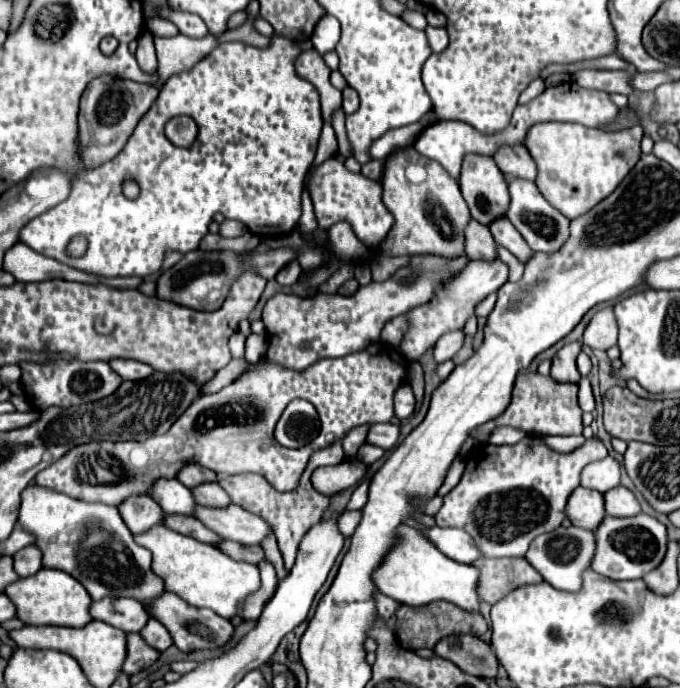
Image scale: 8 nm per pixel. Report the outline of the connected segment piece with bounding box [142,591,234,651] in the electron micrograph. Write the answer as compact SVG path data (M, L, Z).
M164 591L162 595L158 595L158 599L150 599L150 603L142 603L146 605L146 611L150 613L150 617L158 619L168 633L172 635L174 645L180 651L194 651L194 649L216 649L216 647L224 647L228 645L230 637L232 637L232 623L220 615L216 615L210 609L198 609L188 605L186 601L182 601L178 595Z

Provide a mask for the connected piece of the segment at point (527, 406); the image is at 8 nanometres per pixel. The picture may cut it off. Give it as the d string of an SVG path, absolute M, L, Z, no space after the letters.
M538 371L520 373L514 383L514 393L508 409L499 417L472 431L472 437L487 443L496 427L512 426L526 433L540 435L582 435L582 411L578 407L578 385L558 383L552 377L544 377Z

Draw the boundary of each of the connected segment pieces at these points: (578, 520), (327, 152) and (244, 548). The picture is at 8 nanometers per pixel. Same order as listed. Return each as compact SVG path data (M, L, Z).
M576 487L572 491L570 501L566 503L566 517L572 525L594 531L604 519L604 495L598 491L590 491L586 487Z
M326 123L324 129L322 129L322 135L320 135L320 145L318 145L318 153L316 153L316 159L314 159L314 165L318 163L324 163L326 159L334 157L338 151L338 143L336 143L336 135L334 135L334 129Z
M222 541L222 543L216 543L216 547L222 553L226 553L228 557L238 559L238 561L246 561L246 563L256 565L260 559L264 559L264 551L260 545L240 545L234 541Z

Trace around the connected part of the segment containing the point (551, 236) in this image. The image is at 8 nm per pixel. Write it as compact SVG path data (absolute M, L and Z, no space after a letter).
M510 179L508 181L508 191L510 191L510 205L508 205L506 217L522 233L522 237L526 239L530 249L532 251L542 251L542 253L558 251L570 235L570 231L568 231L570 219L566 219L556 207L552 207L542 197L538 187L534 183L526 181L526 179Z

